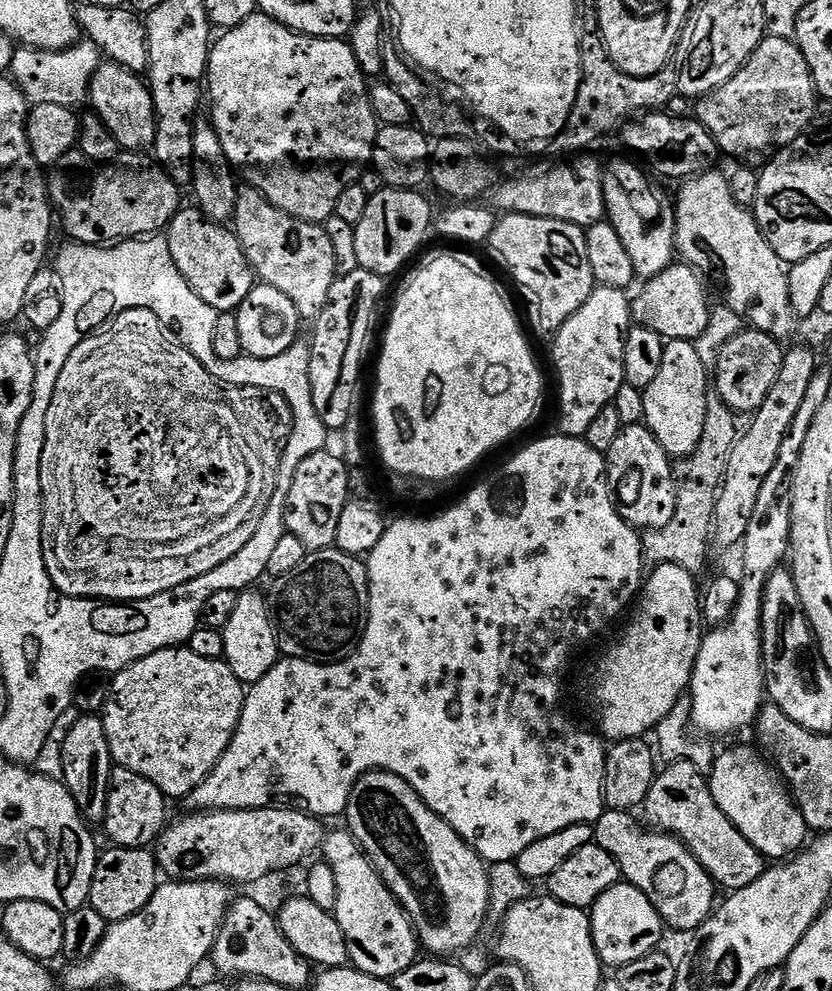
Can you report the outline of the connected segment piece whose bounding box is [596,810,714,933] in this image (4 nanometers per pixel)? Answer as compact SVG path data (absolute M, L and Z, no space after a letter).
M611 810L599 817L596 823L598 829L600 828L596 837L598 845L612 855L620 855L623 859L631 860L630 864L635 870L629 874L627 871L627 883L654 893L661 919L669 929L679 933L692 933L697 930L714 910L714 903L712 904L711 898L708 897L712 892L712 884L714 885L713 877L705 870L699 859L697 862L693 857L695 855L681 839L662 832L638 832L620 826L621 820L624 820L623 815Z

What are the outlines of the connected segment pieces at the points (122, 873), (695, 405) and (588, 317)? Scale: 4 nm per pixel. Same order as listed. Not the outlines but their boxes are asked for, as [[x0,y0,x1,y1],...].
[[88,847,158,922],[643,340,710,458],[551,287,634,437]]

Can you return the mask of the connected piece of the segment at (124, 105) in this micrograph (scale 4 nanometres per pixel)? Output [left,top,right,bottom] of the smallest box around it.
[90,62,157,148]

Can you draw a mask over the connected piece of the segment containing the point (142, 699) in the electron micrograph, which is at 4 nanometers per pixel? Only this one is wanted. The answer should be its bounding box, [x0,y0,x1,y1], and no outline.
[102,646,246,798]

